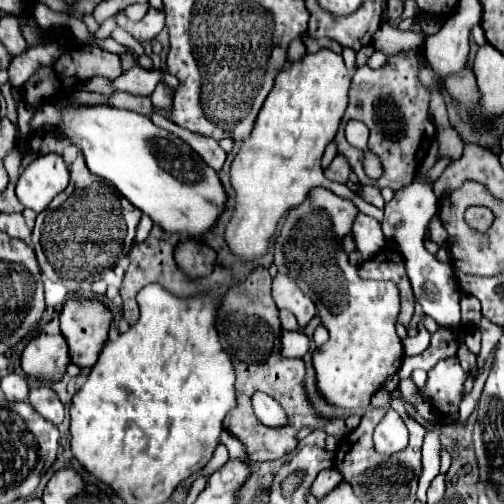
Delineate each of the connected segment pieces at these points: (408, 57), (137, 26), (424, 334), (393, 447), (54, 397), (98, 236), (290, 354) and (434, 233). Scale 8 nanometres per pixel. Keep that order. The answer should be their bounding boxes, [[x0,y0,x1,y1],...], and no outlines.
[[336,50,436,190],[114,8,164,44],[404,320,430,356],[374,410,408,456],[28,384,64,424],[40,158,142,282],[282,332,310,358],[430,218,446,246]]

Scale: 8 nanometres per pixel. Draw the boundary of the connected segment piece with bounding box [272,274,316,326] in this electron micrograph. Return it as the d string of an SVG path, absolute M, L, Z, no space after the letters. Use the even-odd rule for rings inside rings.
M278 274L274 278L272 298L280 310L290 310L298 318L300 326L306 326L312 320L312 316L316 314L314 302L306 294L302 294L298 284L294 280L286 278L286 274Z

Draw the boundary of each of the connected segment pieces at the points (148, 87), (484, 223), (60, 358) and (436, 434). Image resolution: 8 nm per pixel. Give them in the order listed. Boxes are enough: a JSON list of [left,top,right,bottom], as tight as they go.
[[114,66,179,96],[464,206,494,230],[22,332,68,382],[418,422,441,502]]

